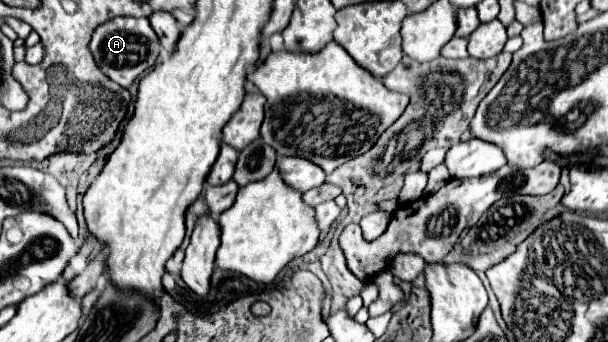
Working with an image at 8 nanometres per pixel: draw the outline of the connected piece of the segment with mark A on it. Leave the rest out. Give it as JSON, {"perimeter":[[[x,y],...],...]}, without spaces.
{"perimeter":[[[118,16],[112,18],[96,28],[90,40],[90,52],[96,58],[98,68],[116,84],[128,88],[138,76],[142,76],[148,68],[154,66],[160,54],[160,42],[154,30],[150,28],[146,18],[132,18],[132,16]]]}

